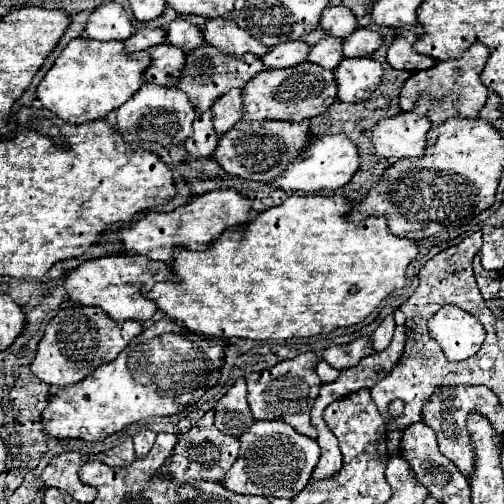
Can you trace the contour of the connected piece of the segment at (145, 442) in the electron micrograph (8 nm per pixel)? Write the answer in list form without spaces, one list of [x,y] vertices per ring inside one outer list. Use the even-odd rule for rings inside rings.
[[[143,430],[143,432],[135,434],[135,436],[133,436],[133,442],[135,442],[135,454],[137,454],[137,456],[145,456],[145,454],[151,450],[151,446],[153,446],[155,436],[157,436],[157,434],[151,432],[151,430]]]

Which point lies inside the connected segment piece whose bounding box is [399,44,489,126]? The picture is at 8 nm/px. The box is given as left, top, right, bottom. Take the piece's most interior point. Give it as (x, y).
(454, 87)

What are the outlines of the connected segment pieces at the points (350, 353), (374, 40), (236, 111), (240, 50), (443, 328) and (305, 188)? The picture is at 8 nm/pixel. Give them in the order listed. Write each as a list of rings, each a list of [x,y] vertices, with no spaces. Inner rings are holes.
[[[357,338],[349,344],[341,344],[341,346],[329,346],[327,350],[323,350],[323,360],[329,362],[333,368],[341,370],[341,368],[349,368],[355,366],[361,358],[373,354],[375,350],[369,344],[369,338]]]
[[[357,28],[343,40],[343,54],[349,58],[371,56],[381,46],[381,34],[369,28]]]
[[[231,90],[223,94],[223,98],[217,98],[211,106],[213,112],[213,126],[217,134],[225,134],[233,124],[241,120],[243,108],[241,108],[241,90]]]
[[[207,18],[203,26],[203,38],[225,54],[233,54],[237,58],[245,52],[251,52],[255,56],[263,56],[267,52],[267,48],[259,40],[249,36],[243,28],[235,26],[231,18]]]
[[[443,306],[429,319],[427,327],[429,335],[443,348],[449,361],[473,356],[485,340],[485,330],[477,318],[457,306]]]
[[[343,134],[323,136],[317,140],[311,140],[309,146],[305,146],[303,154],[299,154],[299,158],[295,158],[295,162],[289,162],[285,172],[279,178],[275,178],[271,184],[287,194],[335,190],[335,188],[345,186],[351,180],[351,176],[357,172],[359,164],[361,162],[359,162],[357,146],[347,136],[343,136]]]

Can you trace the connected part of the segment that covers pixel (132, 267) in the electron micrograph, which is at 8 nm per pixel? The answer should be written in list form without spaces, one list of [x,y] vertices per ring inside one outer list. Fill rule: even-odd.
[[[101,256],[85,260],[81,266],[69,270],[65,274],[65,290],[67,296],[83,306],[99,306],[103,308],[113,320],[149,320],[157,306],[155,302],[141,296],[139,286],[153,286],[161,280],[173,280],[171,270],[163,262],[155,262],[145,256]]]

